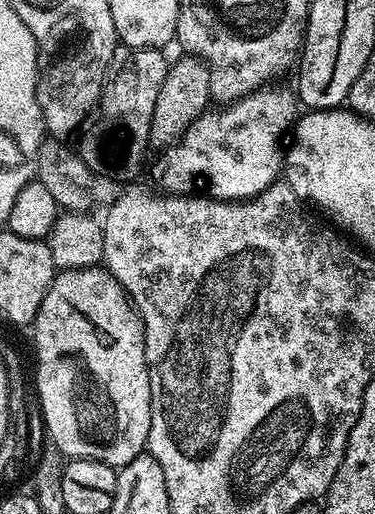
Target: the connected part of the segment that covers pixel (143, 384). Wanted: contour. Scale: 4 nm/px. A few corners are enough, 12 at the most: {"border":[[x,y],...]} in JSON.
{"border":[[105,267],[61,270],[34,316],[49,444],[146,449],[144,327]]}

